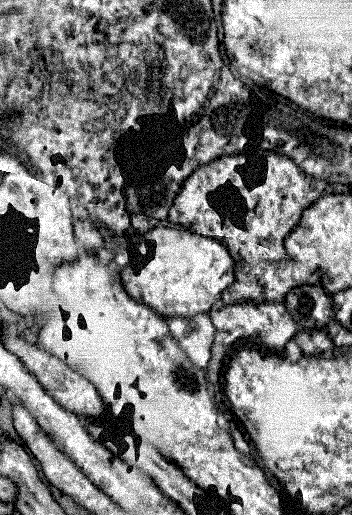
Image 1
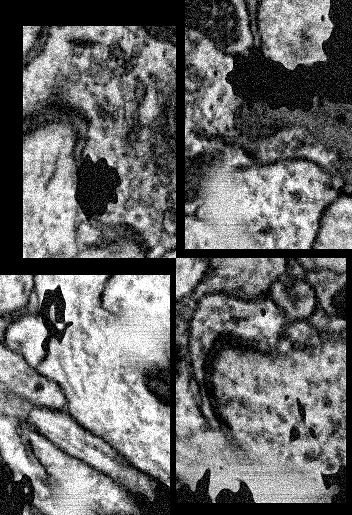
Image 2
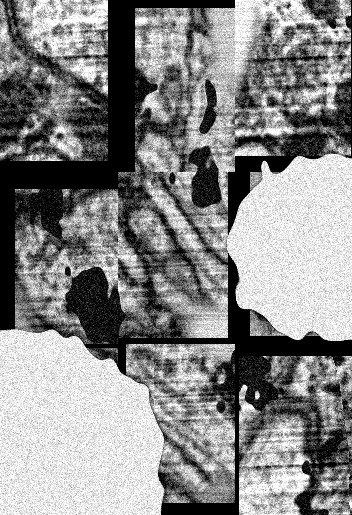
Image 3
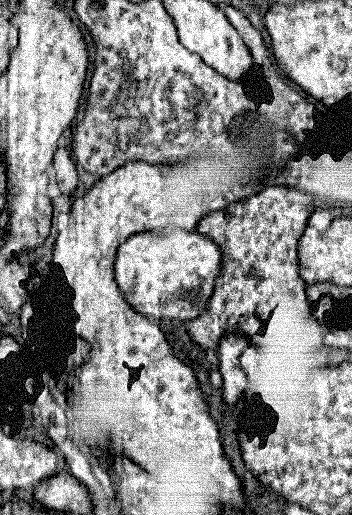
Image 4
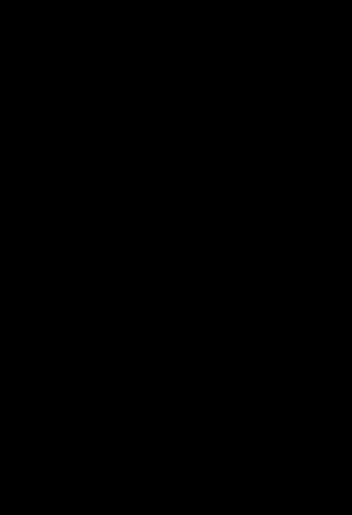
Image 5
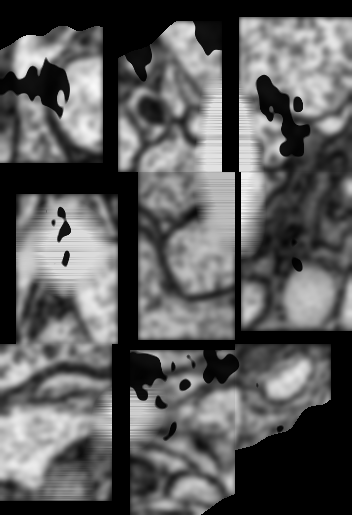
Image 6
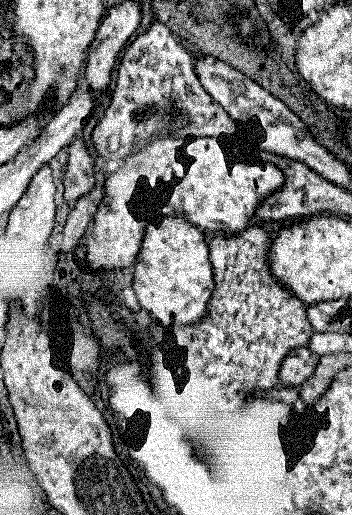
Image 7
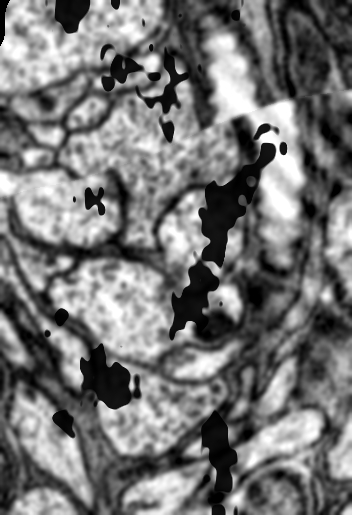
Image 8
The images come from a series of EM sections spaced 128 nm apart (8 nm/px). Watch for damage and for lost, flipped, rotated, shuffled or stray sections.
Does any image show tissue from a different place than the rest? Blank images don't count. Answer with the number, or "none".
none

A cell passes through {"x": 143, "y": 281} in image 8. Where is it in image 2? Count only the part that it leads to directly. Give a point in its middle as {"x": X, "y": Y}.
{"x": 118, "y": 382}

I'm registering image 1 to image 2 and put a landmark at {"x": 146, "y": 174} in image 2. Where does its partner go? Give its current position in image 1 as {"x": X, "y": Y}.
{"x": 107, "y": 142}

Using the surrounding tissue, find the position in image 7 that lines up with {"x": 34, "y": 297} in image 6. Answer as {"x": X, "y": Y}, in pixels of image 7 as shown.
{"x": 225, "y": 107}

